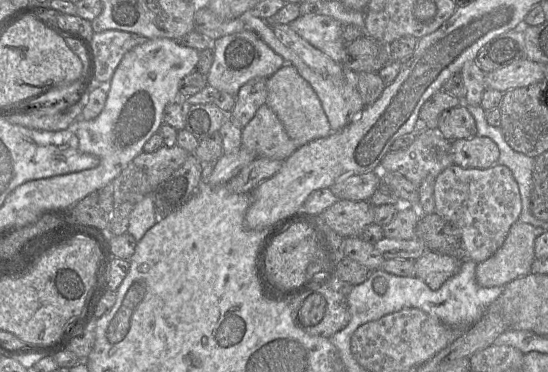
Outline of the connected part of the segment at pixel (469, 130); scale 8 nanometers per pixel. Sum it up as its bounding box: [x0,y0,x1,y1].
[437,102,478,141]

